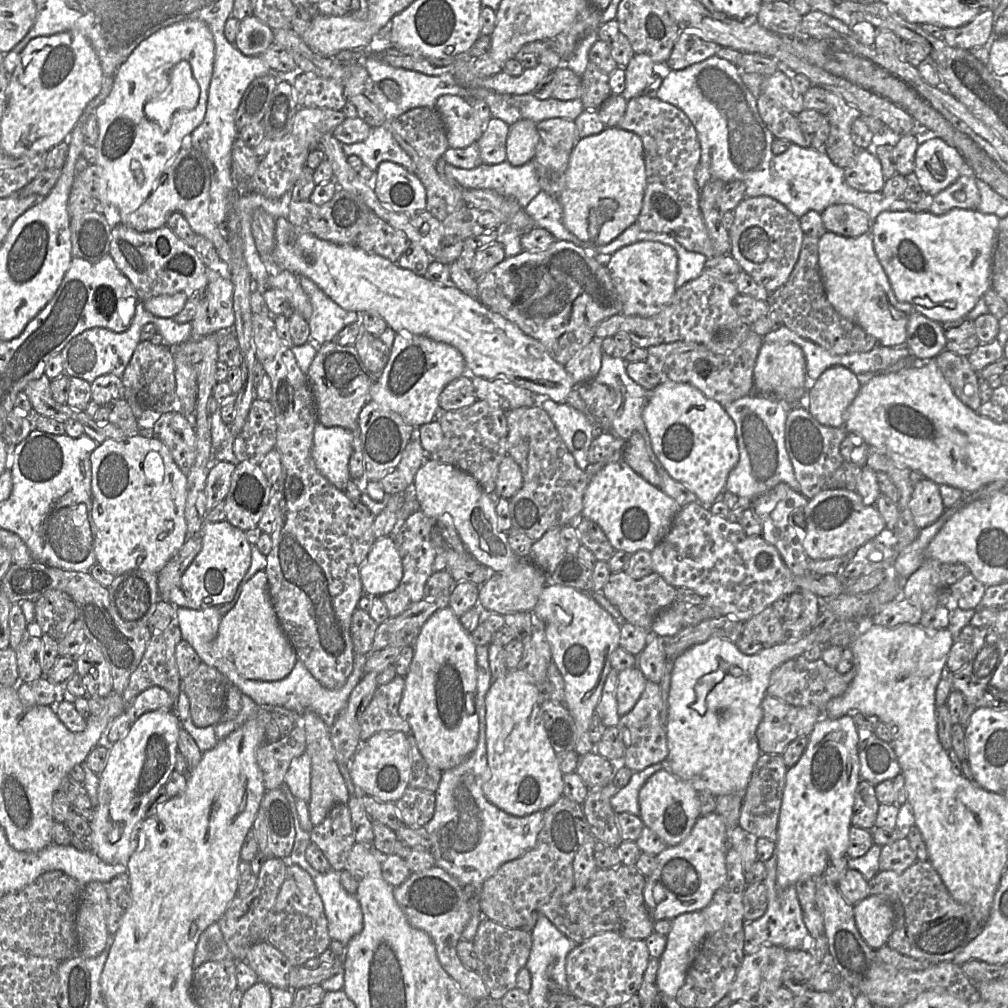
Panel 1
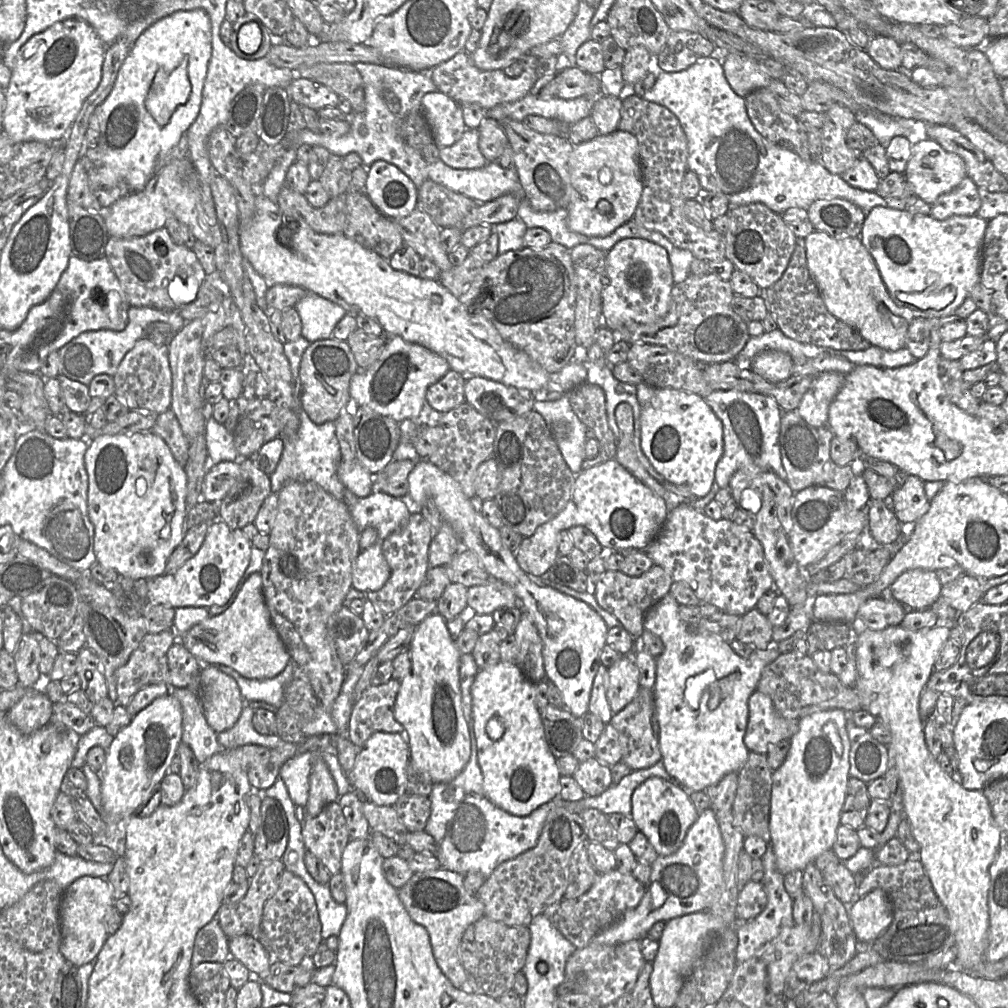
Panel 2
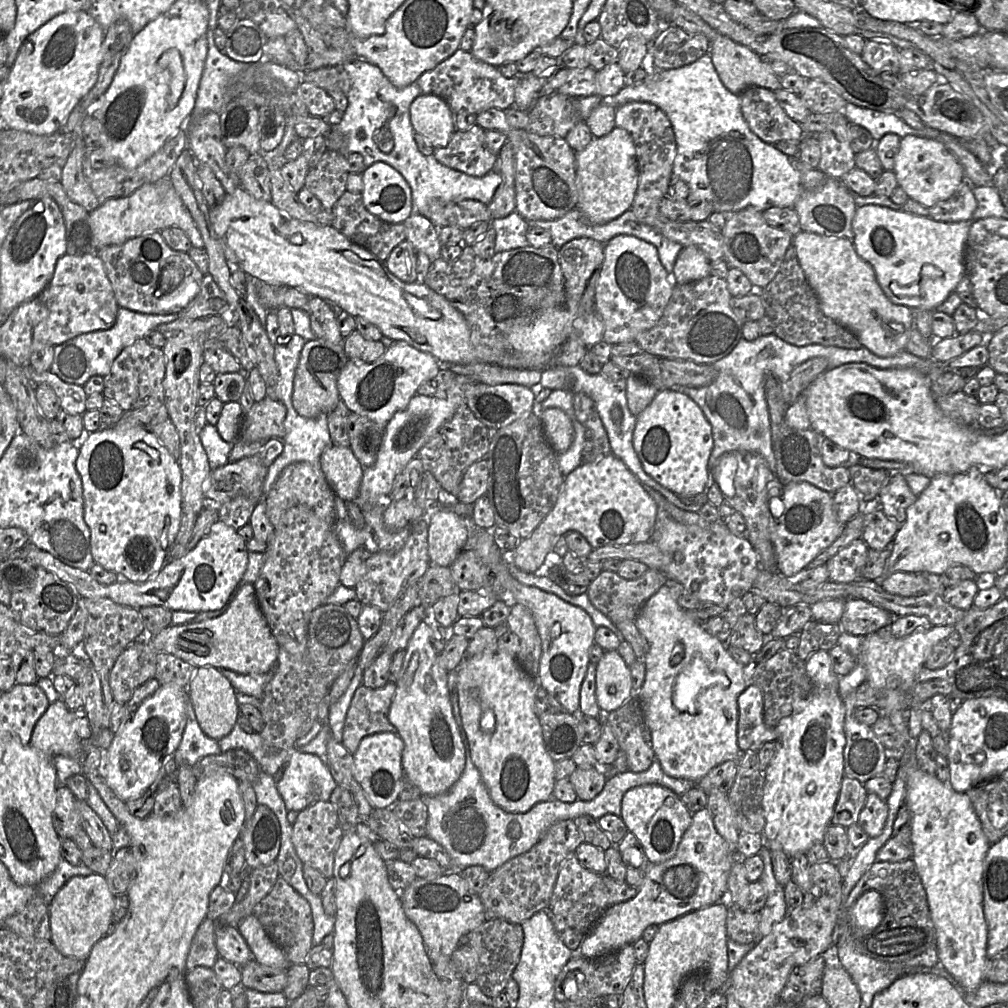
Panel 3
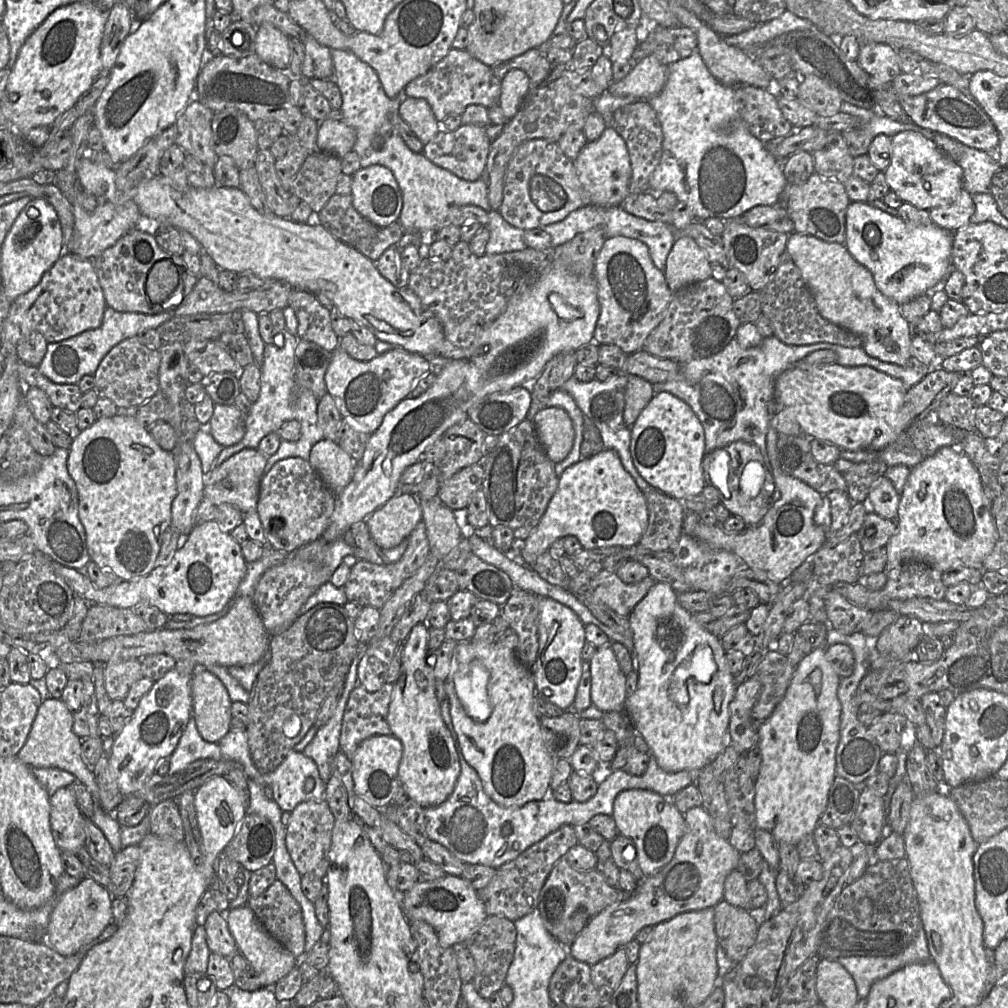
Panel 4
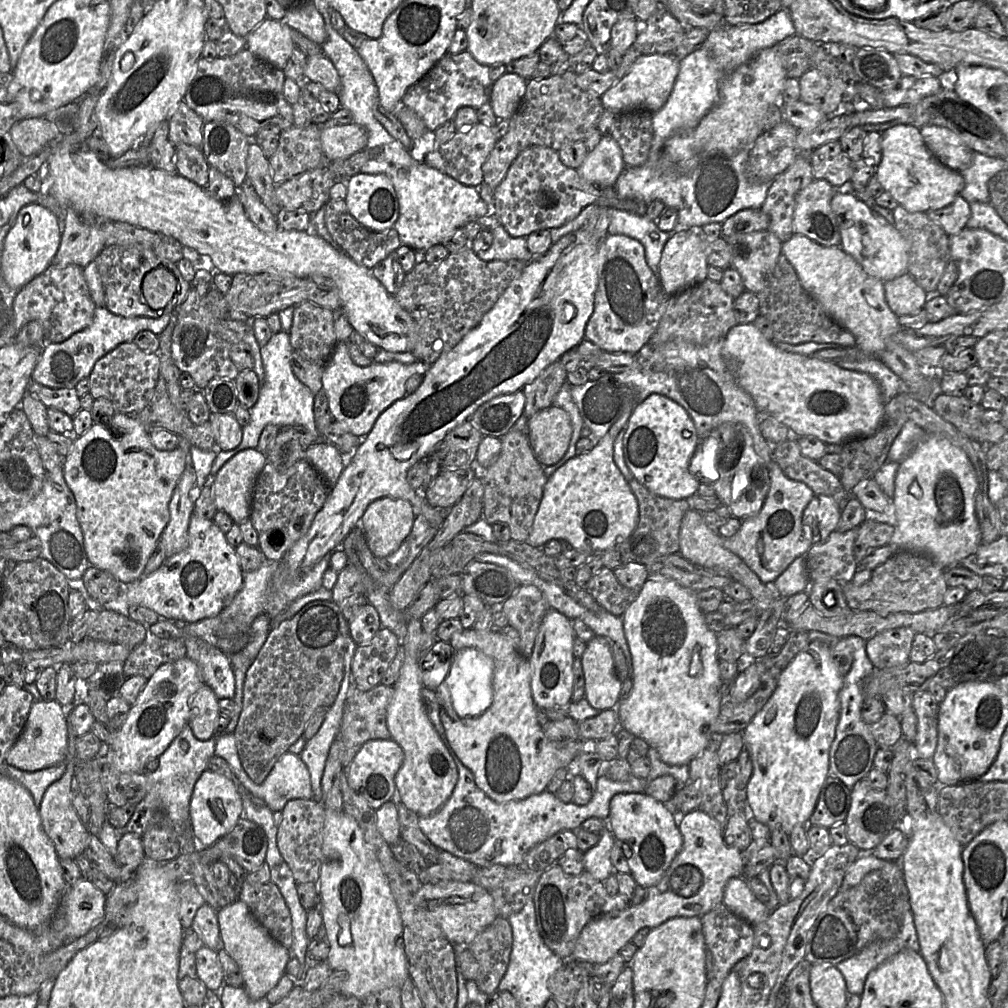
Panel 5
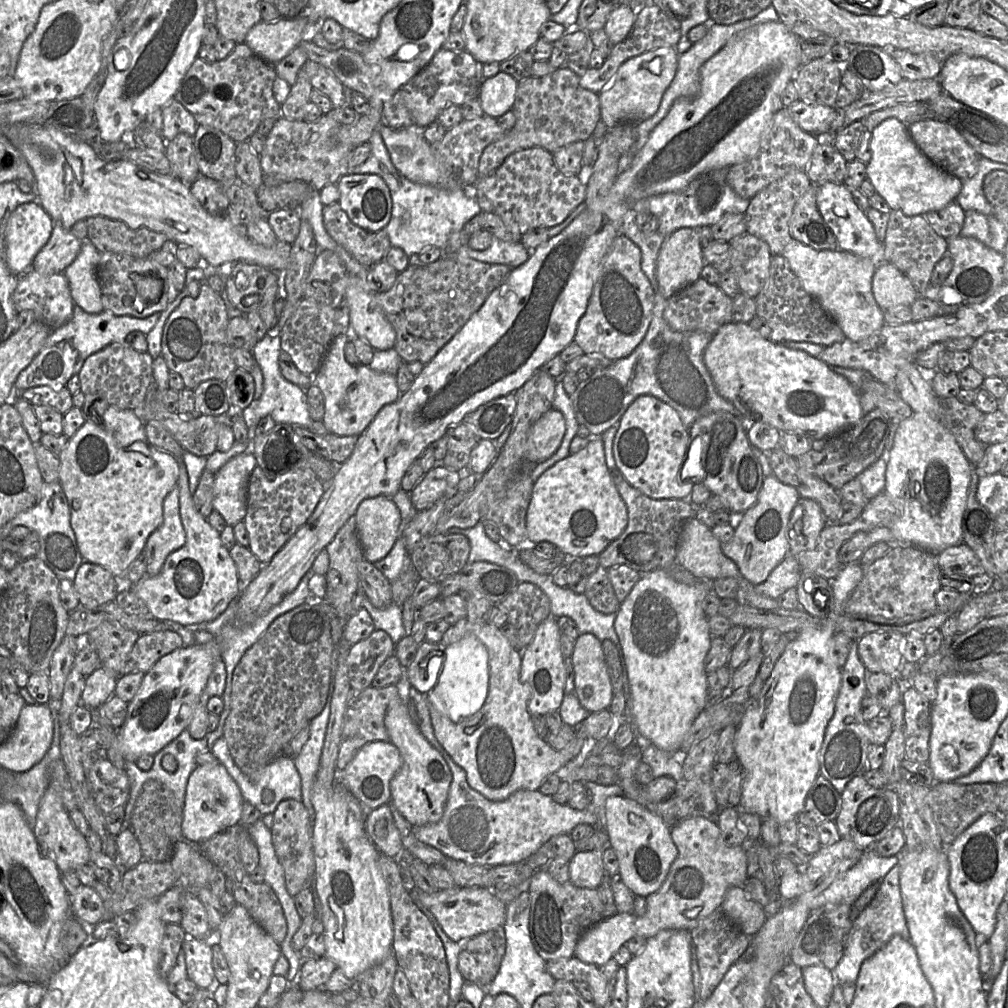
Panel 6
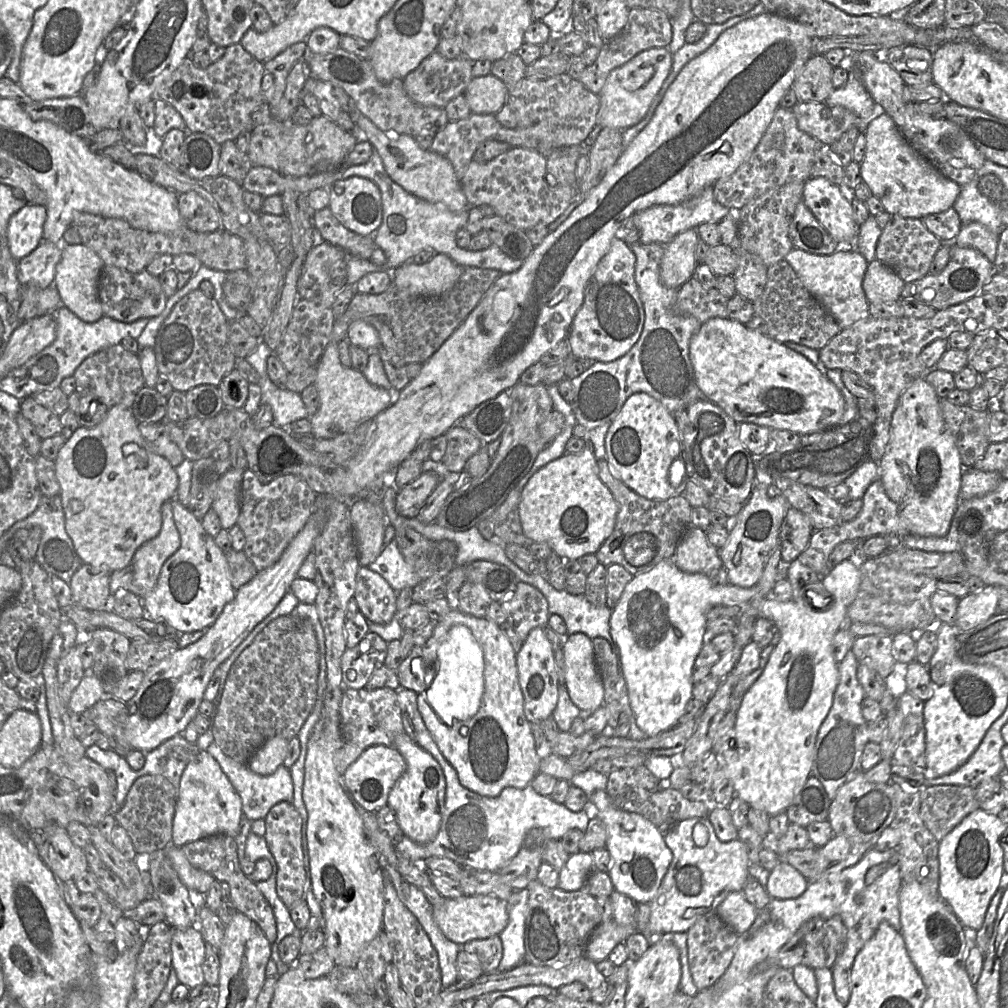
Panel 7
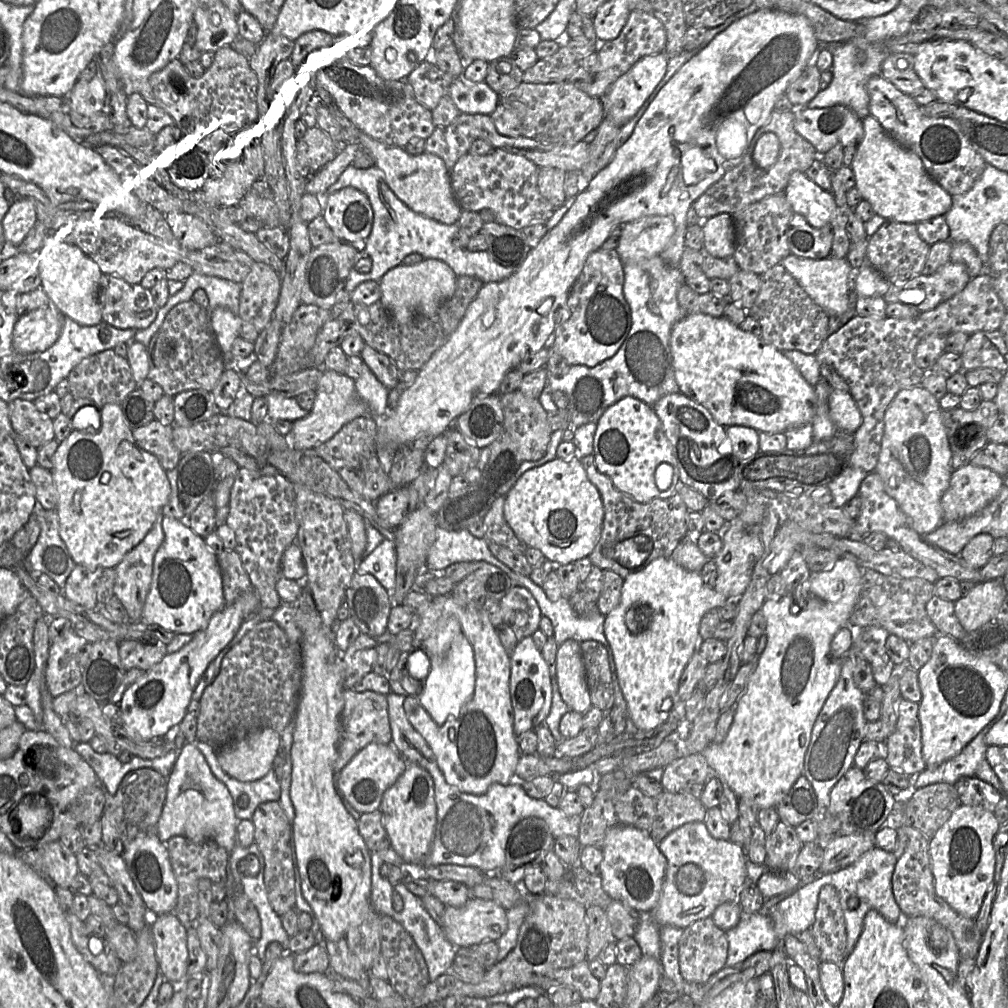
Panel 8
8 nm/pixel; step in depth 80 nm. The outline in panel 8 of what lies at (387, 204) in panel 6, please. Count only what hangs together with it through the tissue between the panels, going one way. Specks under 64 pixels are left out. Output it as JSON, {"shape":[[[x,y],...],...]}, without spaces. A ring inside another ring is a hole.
{"shape":[[[343,187],[327,193],[326,205],[321,215],[333,233],[345,242],[364,241],[371,233],[371,203],[367,196],[355,187]]]}

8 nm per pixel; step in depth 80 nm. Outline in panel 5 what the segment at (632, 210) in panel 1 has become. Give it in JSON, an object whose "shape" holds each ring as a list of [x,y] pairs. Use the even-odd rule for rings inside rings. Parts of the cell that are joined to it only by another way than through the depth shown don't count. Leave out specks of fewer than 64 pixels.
{"shape":[[[605,134],[597,146],[588,152],[578,172],[595,187],[608,189],[615,185],[625,168],[619,144],[610,134]]]}

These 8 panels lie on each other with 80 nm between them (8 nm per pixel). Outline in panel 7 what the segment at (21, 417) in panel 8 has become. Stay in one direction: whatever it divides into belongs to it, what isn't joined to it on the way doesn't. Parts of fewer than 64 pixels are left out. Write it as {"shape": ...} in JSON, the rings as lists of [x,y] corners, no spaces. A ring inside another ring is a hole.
{"shape":[[[32,397],[21,400],[20,413],[33,424],[42,440],[61,434],[60,416],[38,404]]]}

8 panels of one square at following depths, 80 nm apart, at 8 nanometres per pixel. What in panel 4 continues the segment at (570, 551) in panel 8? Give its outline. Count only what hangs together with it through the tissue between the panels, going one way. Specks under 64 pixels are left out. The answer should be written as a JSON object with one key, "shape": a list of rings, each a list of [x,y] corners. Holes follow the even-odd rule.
{"shape":[[[628,374],[624,394],[623,421],[631,427],[655,392],[653,384],[639,376]],[[605,448],[595,455],[581,458],[563,471],[543,516],[533,532],[524,540],[520,557],[526,563],[533,563],[538,556],[548,551],[556,539],[567,535],[575,536],[586,550],[609,546],[633,546],[640,541],[647,523],[648,510],[644,494],[622,465],[617,453]]]}

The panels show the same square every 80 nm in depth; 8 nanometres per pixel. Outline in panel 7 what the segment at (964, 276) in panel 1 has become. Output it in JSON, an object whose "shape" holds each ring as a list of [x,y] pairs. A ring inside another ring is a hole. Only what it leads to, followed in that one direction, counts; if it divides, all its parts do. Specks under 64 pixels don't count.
{"shape":[[[811,177],[804,182],[802,202],[837,242],[836,251],[855,251],[860,225],[855,221],[851,202],[845,198],[839,185],[822,177]]]}

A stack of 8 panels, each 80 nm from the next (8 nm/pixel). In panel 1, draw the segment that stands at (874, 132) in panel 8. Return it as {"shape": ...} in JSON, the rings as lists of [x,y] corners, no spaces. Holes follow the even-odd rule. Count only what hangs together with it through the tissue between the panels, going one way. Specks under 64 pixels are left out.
{"shape":[[[936,136],[919,144],[914,174],[923,192],[935,196],[957,180],[964,163],[957,148]]]}

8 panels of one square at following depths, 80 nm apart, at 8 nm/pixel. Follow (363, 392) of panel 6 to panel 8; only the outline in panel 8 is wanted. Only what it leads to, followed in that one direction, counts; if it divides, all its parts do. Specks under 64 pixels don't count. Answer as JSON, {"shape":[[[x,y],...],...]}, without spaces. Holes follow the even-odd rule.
{"shape":[[[322,370],[322,377],[316,390],[313,408],[301,419],[293,421],[291,431],[285,435],[291,447],[312,449],[331,439],[345,424],[359,417],[369,417],[369,407],[358,395],[355,380],[333,370]]]}

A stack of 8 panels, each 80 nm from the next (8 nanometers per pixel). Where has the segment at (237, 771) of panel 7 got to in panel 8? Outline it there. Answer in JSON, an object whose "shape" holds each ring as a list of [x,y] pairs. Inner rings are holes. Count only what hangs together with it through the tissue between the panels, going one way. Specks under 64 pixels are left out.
{"shape":[[[200,741],[191,744],[194,744],[204,755],[213,774],[227,786],[233,798],[235,815],[238,819],[251,820],[260,804],[279,800],[281,786],[274,771],[270,770],[259,780],[242,782],[223,771],[217,759],[218,750],[216,748]]]}

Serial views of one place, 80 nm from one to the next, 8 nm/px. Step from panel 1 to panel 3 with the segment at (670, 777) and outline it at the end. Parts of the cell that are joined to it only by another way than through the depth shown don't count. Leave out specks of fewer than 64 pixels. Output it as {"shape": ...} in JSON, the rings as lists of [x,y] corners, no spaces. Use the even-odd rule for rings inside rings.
{"shape":[[[645,784],[629,789],[621,801],[621,819],[643,847],[651,864],[666,861],[674,856],[681,838],[692,820],[692,813],[671,789],[659,784]]]}

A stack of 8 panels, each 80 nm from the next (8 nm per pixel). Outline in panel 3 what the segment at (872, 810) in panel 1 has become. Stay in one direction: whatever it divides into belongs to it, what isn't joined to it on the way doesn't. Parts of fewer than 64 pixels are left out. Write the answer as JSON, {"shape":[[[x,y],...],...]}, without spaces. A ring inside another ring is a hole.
{"shape":[[[844,776],[830,823],[844,827],[857,824],[867,795],[863,783],[857,779]]]}

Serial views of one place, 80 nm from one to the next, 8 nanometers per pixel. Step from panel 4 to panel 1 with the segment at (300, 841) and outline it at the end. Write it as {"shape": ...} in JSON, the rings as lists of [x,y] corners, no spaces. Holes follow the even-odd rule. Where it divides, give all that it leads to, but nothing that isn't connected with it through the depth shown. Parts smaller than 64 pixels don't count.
{"shape":[[[346,804],[334,805],[325,819],[312,828],[309,836],[323,852],[332,870],[345,870],[346,860],[355,844],[351,813]]]}

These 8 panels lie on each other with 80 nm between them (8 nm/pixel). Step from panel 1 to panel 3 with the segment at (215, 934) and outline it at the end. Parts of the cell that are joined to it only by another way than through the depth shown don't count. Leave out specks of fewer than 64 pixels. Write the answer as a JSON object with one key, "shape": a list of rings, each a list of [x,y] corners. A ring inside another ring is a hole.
{"shape":[[[205,919],[198,927],[189,949],[186,970],[191,971],[197,966],[212,968],[219,958],[215,945],[215,928],[217,922]]]}

